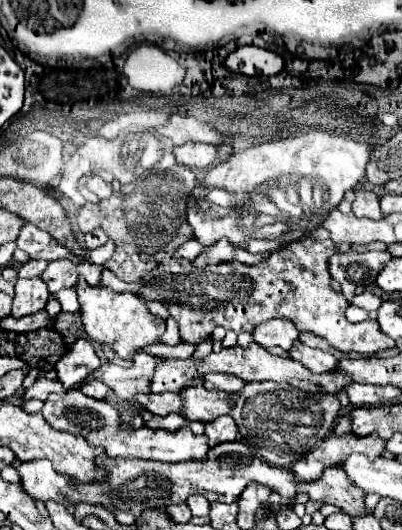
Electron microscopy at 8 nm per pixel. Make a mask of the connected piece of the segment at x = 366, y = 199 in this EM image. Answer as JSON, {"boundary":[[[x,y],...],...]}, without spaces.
{"boundary":[[[357,189],[355,191],[355,201],[353,201],[353,213],[357,217],[367,217],[367,219],[381,219],[381,211],[379,211],[379,197],[377,193],[369,191],[369,189]]]}

